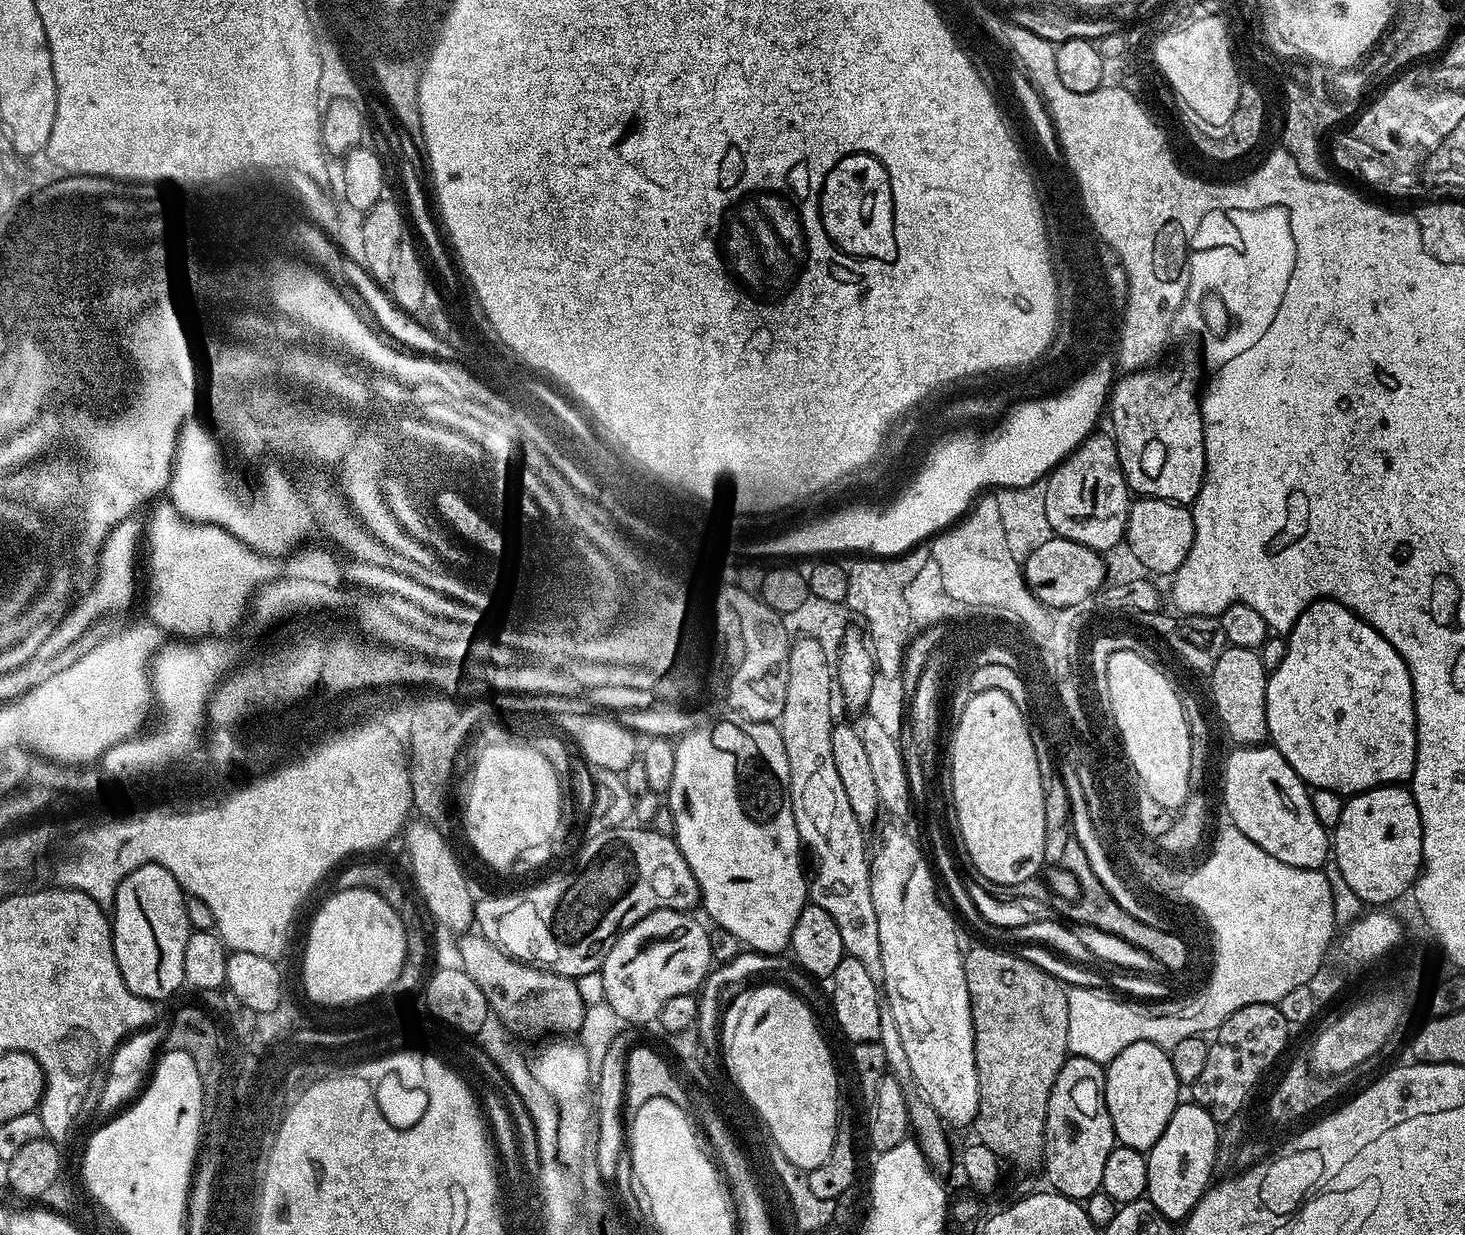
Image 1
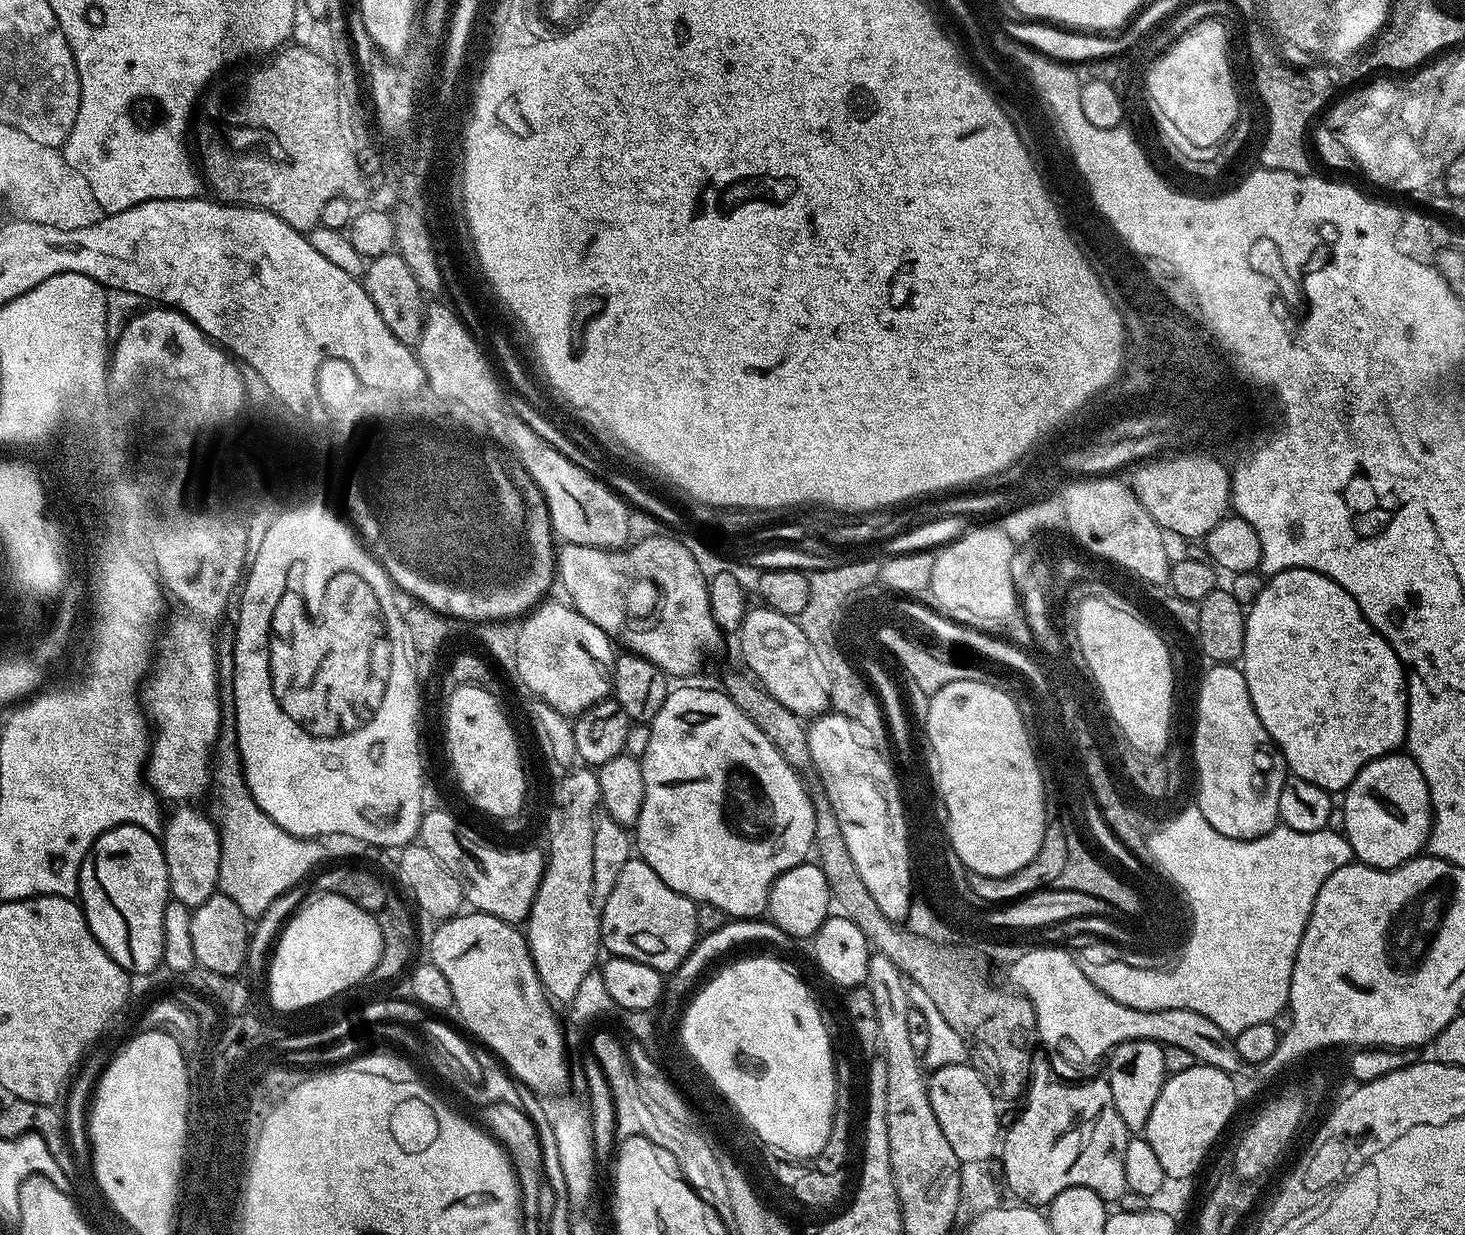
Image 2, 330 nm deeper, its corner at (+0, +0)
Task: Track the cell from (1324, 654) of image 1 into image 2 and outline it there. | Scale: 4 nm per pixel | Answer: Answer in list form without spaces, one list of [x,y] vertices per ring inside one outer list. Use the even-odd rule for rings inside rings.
[[[1291,568],[1271,577],[1265,583],[1244,618],[1242,671],[1246,686],[1250,690],[1250,698],[1254,702],[1254,710],[1262,726],[1268,731],[1268,737],[1276,745],[1287,771],[1298,778],[1306,778],[1306,782],[1314,782],[1314,786],[1330,794],[1343,793],[1370,761],[1397,751],[1405,743],[1408,734],[1408,685],[1404,665],[1396,657],[1396,651],[1388,645],[1388,639],[1373,628],[1349,592],[1342,590],[1342,586],[1338,586],[1329,576],[1323,576],[1320,572],[1309,568]]]

